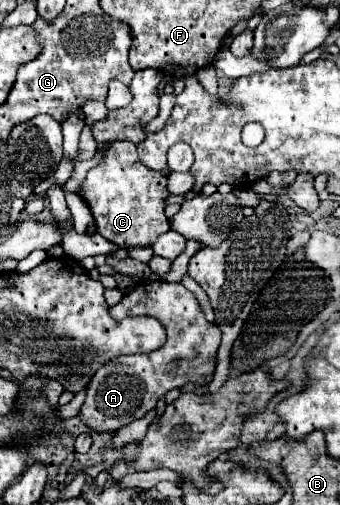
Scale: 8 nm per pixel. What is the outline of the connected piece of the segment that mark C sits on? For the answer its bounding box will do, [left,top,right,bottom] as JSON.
[80,142,170,248]

